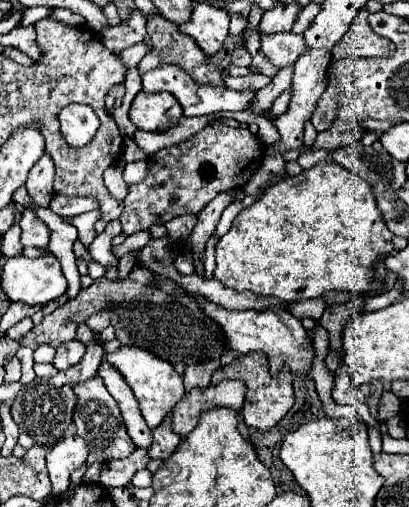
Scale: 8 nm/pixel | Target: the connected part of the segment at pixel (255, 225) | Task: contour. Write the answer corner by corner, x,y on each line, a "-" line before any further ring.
319,162
313,168
303,170
299,176
287,176
285,180
277,182
265,190
265,194
253,206
239,212
231,230
221,236
215,246
215,278
221,280
225,288
269,294
283,302
319,298
329,290
351,294
371,292
383,288
383,280
377,280
373,264
381,254
389,254
393,250
391,238
393,234
383,224
371,186
337,162

